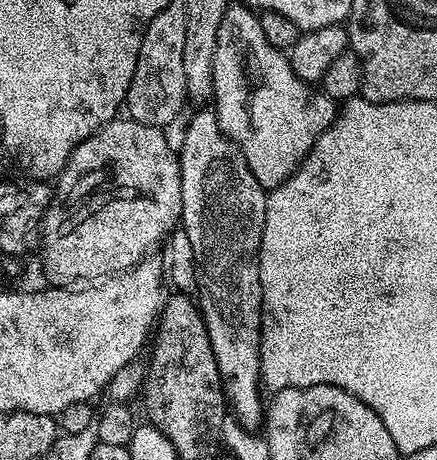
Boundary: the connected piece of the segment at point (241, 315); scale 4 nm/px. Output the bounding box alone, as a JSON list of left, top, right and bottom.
[179,109,267,429]

